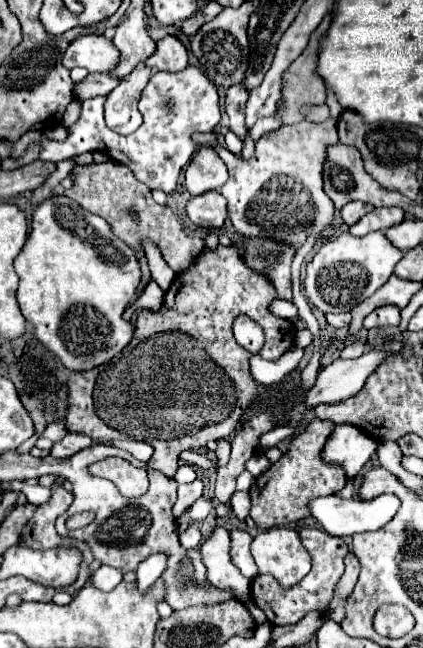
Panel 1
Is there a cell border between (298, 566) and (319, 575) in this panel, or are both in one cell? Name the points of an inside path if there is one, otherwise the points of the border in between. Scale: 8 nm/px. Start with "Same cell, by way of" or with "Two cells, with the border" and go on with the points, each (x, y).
Two cells, with the border (259, 575), (271, 574), (283, 588), (290, 588), (290, 586), (301, 582), (302, 578), (310, 572), (312, 556), (304, 548), (299, 537), (298, 528)

